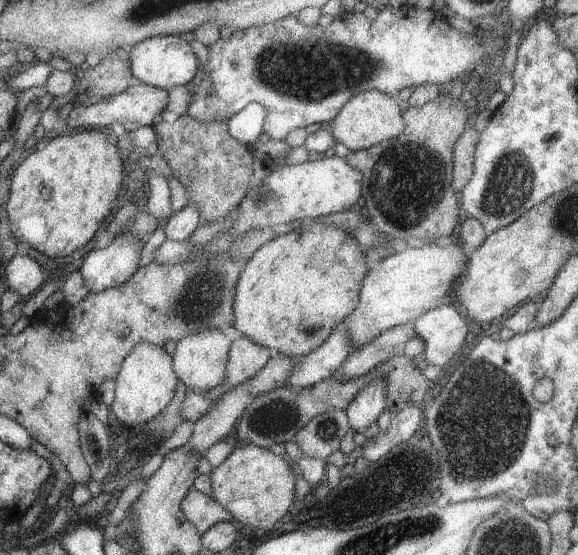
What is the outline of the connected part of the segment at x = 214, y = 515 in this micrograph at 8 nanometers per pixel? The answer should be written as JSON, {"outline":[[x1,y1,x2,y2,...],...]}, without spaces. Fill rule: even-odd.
{"outline":[[193,487,182,498,180,511,182,515,194,526,198,535,210,529,218,522,232,521,236,527,241,525,229,515,223,507,220,507,214,498,198,492]]}

